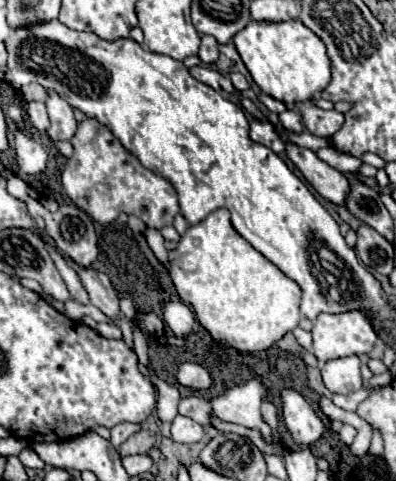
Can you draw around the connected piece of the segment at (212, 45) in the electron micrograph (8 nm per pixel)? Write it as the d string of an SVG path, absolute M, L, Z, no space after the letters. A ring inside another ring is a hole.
M202 35L202 45L198 51L198 57L206 65L212 65L218 61L218 41L212 35Z

